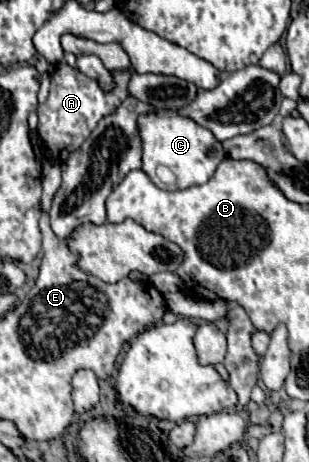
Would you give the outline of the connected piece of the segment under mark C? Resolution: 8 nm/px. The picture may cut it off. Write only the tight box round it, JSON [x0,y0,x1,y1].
[139,110,225,190]

